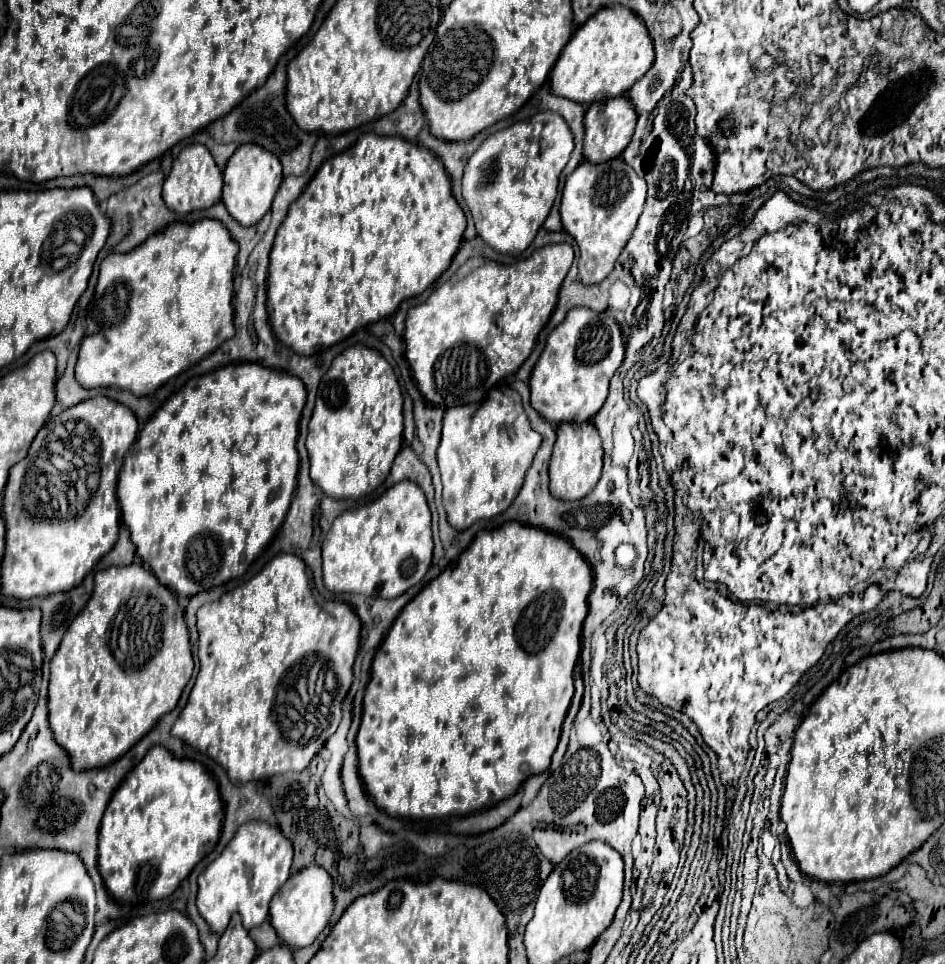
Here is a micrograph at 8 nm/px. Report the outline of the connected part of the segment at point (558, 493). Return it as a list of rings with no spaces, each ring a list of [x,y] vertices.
[[[591,422],[585,424],[559,424],[557,442],[553,446],[549,462],[549,488],[551,494],[559,500],[579,500],[589,494],[599,478],[603,468],[603,446],[597,428]]]

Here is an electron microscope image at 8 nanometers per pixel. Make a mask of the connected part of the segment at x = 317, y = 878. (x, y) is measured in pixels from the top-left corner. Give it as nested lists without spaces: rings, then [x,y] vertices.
[[[309,866],[293,874],[285,886],[273,896],[269,908],[269,922],[277,936],[291,948],[305,948],[317,940],[321,930],[329,924],[333,914],[331,876],[321,866]]]

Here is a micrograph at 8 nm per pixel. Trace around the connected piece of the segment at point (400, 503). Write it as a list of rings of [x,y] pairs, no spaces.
[[[403,480],[389,488],[379,500],[361,506],[357,510],[343,512],[333,528],[325,536],[323,548],[323,584],[331,592],[353,592],[371,598],[397,598],[405,594],[411,586],[421,582],[425,576],[433,554],[433,538],[431,538],[431,510],[427,506],[425,494],[411,480]]]

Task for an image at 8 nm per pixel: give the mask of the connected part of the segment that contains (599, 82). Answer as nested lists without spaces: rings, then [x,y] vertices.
[[[621,4],[607,6],[593,14],[561,50],[549,76],[551,92],[579,104],[621,96],[643,78],[653,60],[653,42],[643,20]]]

